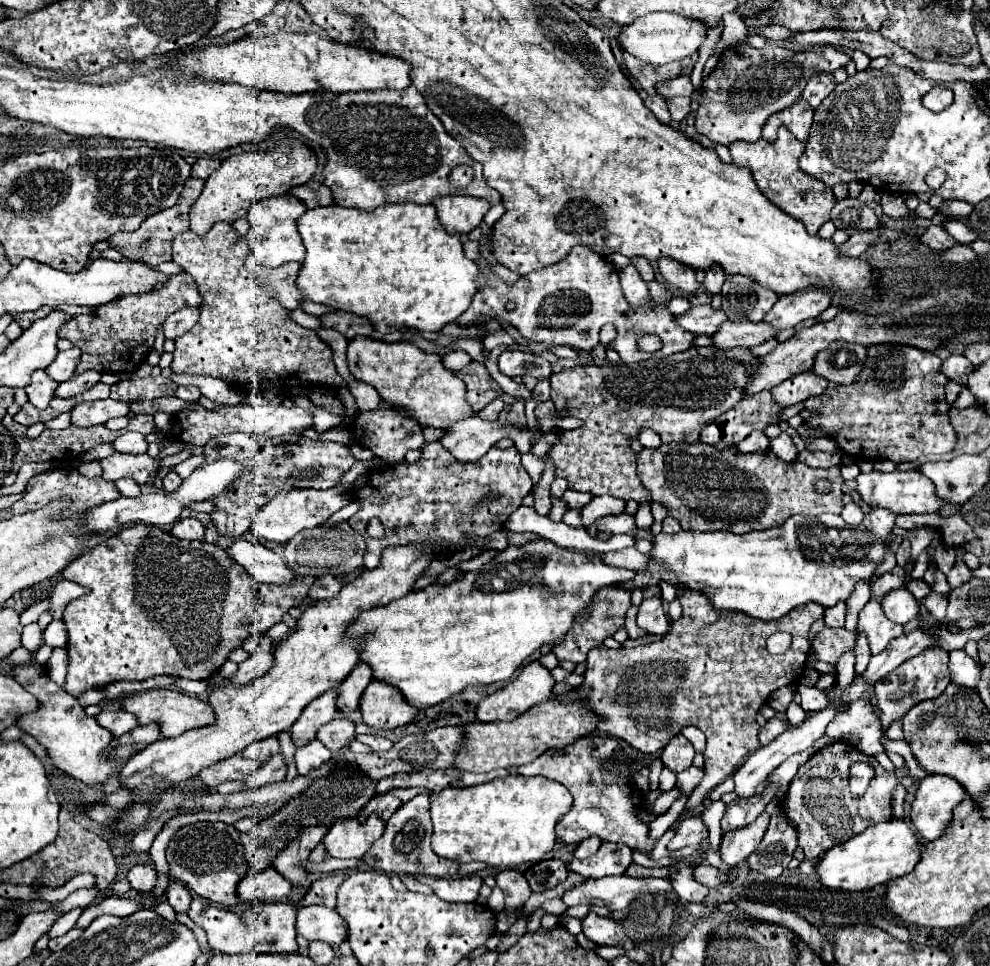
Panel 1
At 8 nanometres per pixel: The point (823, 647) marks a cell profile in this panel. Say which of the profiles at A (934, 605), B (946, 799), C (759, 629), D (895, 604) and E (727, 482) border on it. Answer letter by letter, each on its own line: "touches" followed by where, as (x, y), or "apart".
A: apart
B: apart
C: touches (810, 647)
D: apart
E: apart

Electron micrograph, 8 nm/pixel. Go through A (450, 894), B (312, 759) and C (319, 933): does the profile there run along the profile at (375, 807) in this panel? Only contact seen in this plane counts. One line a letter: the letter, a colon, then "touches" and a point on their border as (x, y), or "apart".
A: apart
B: apart
C: apart

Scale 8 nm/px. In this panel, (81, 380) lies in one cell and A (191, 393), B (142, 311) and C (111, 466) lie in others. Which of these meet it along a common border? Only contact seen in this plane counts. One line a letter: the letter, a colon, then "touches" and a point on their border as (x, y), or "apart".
A: apart
B: touches (88, 369)
C: apart

